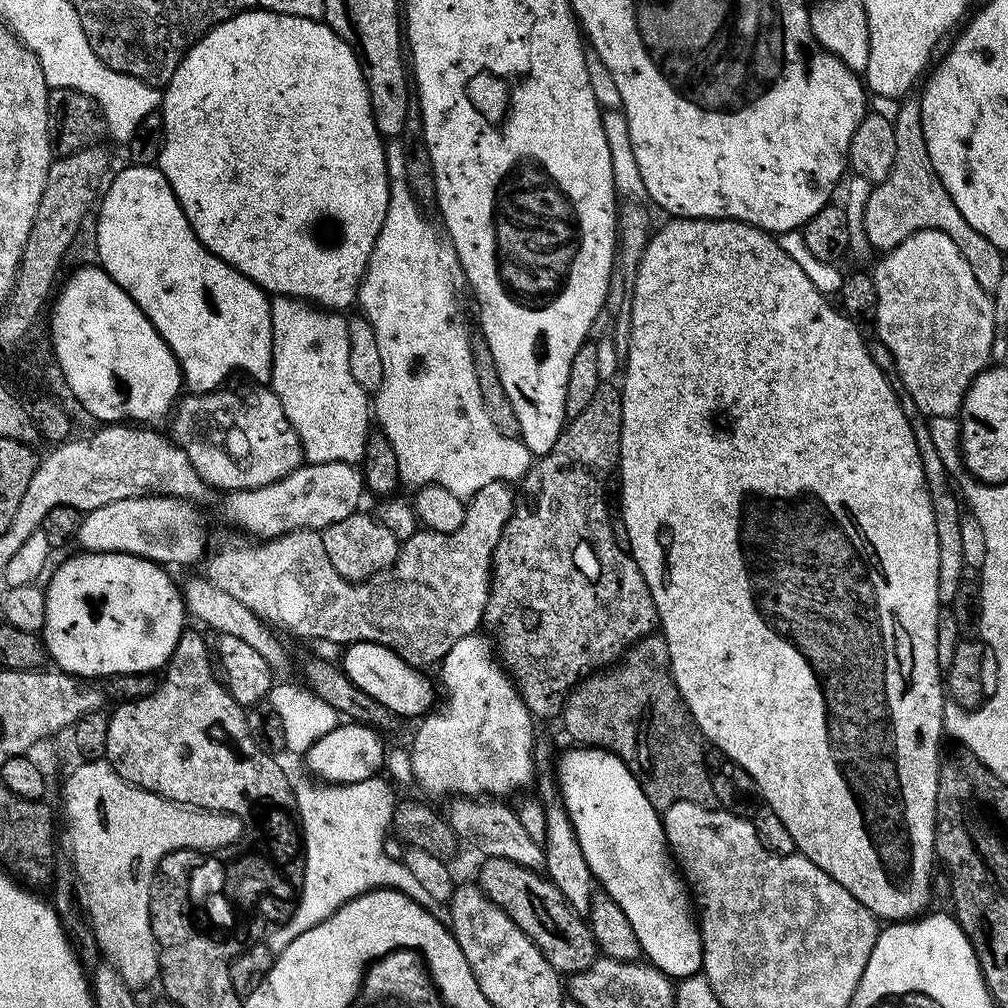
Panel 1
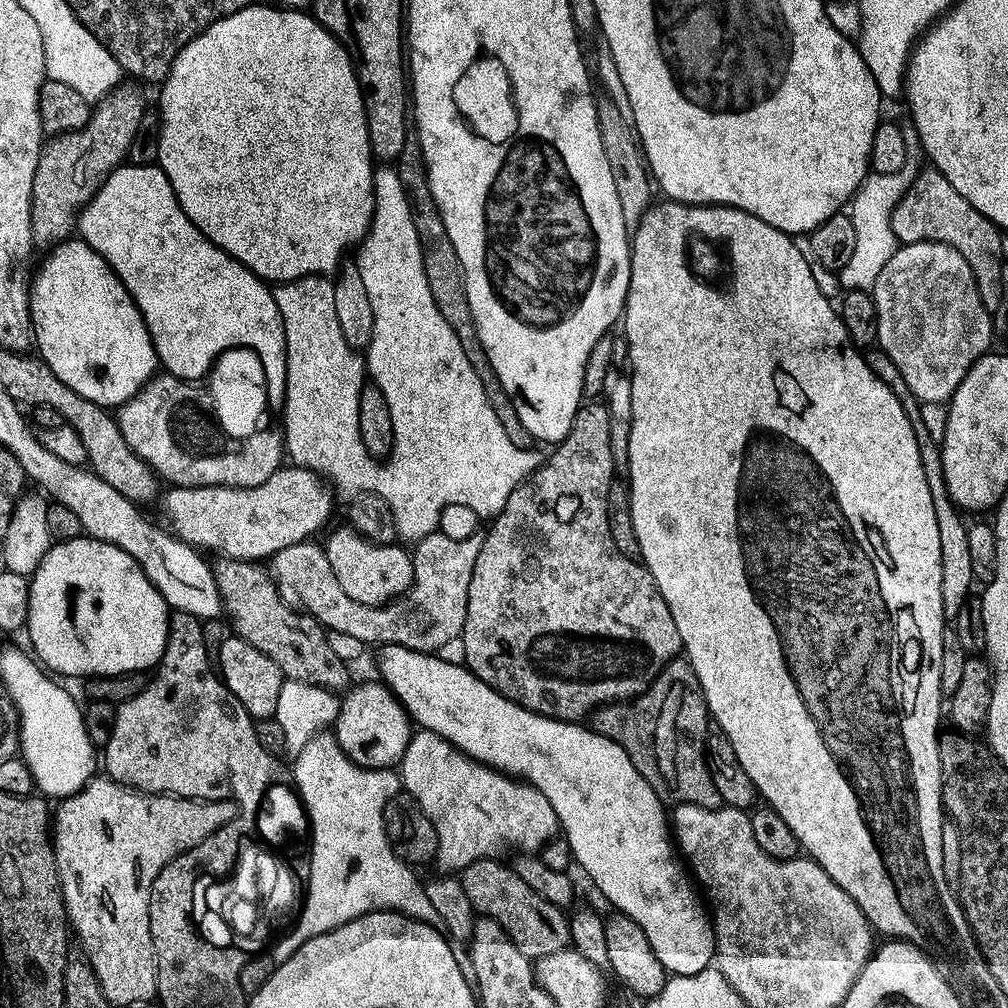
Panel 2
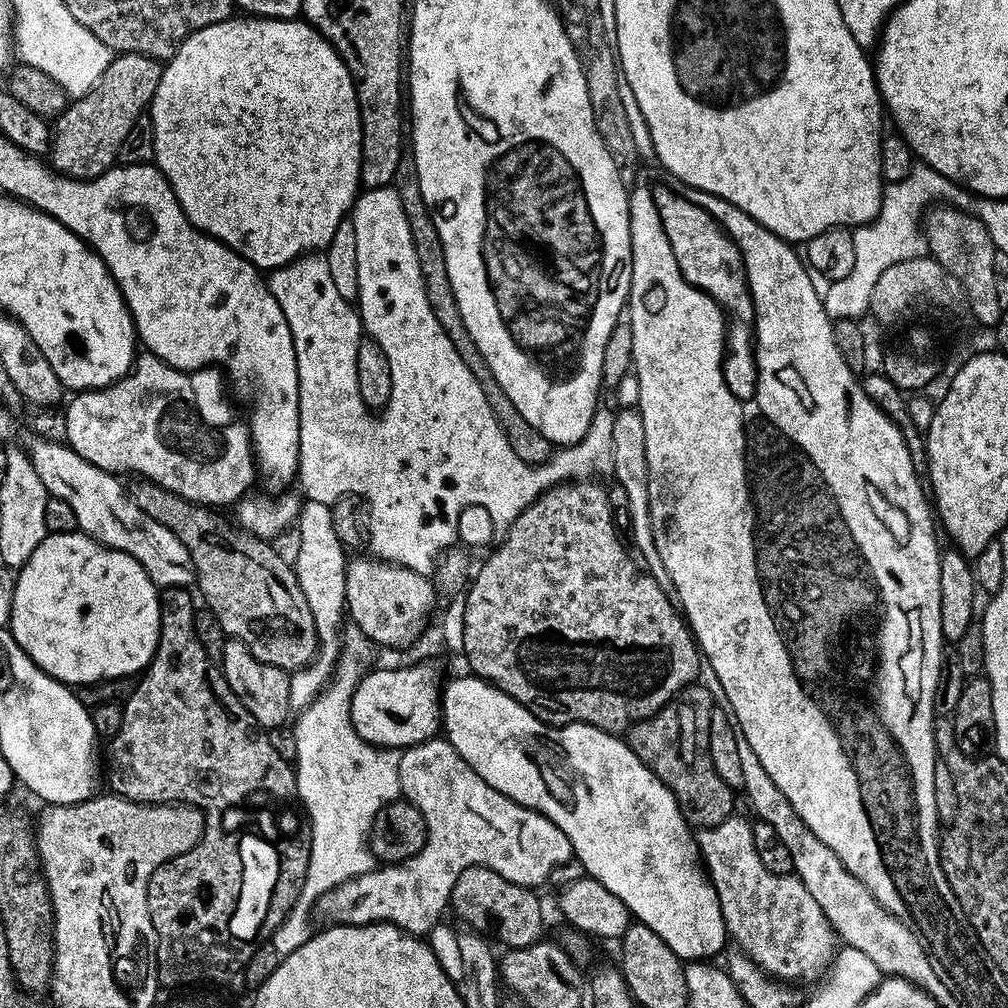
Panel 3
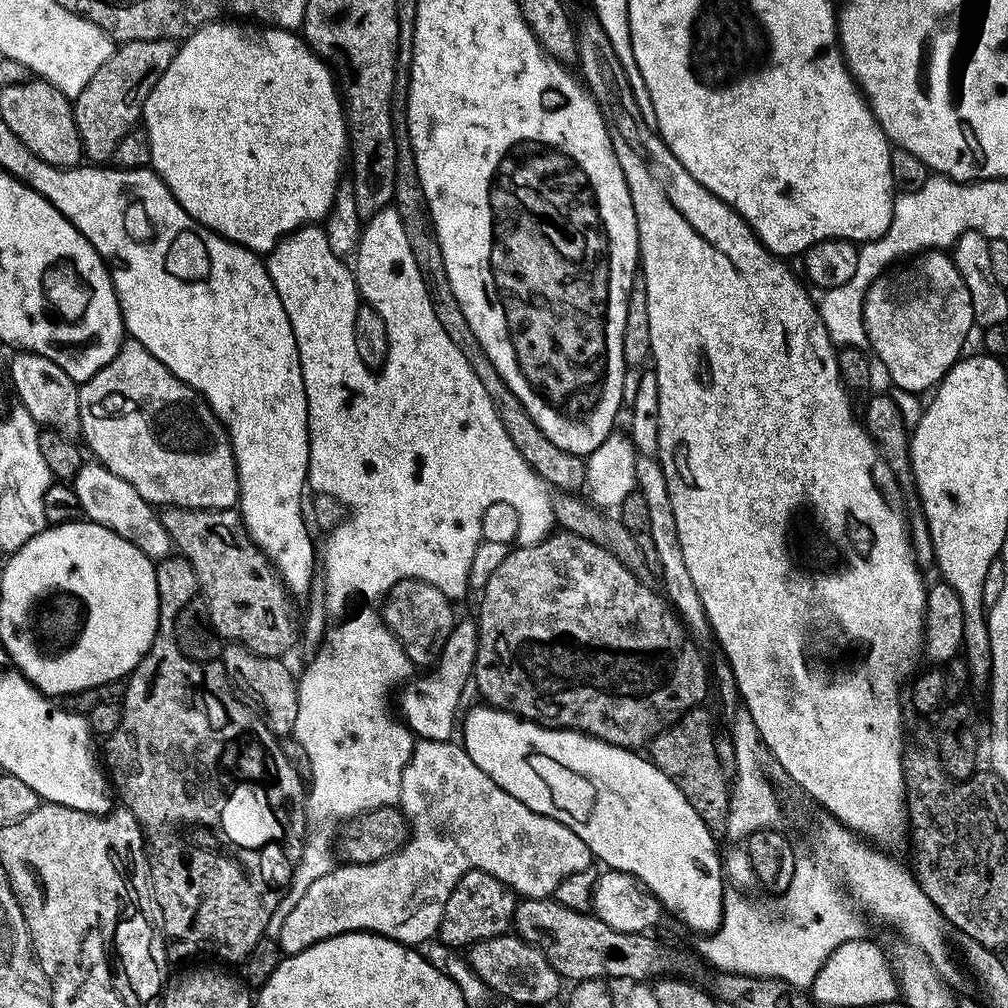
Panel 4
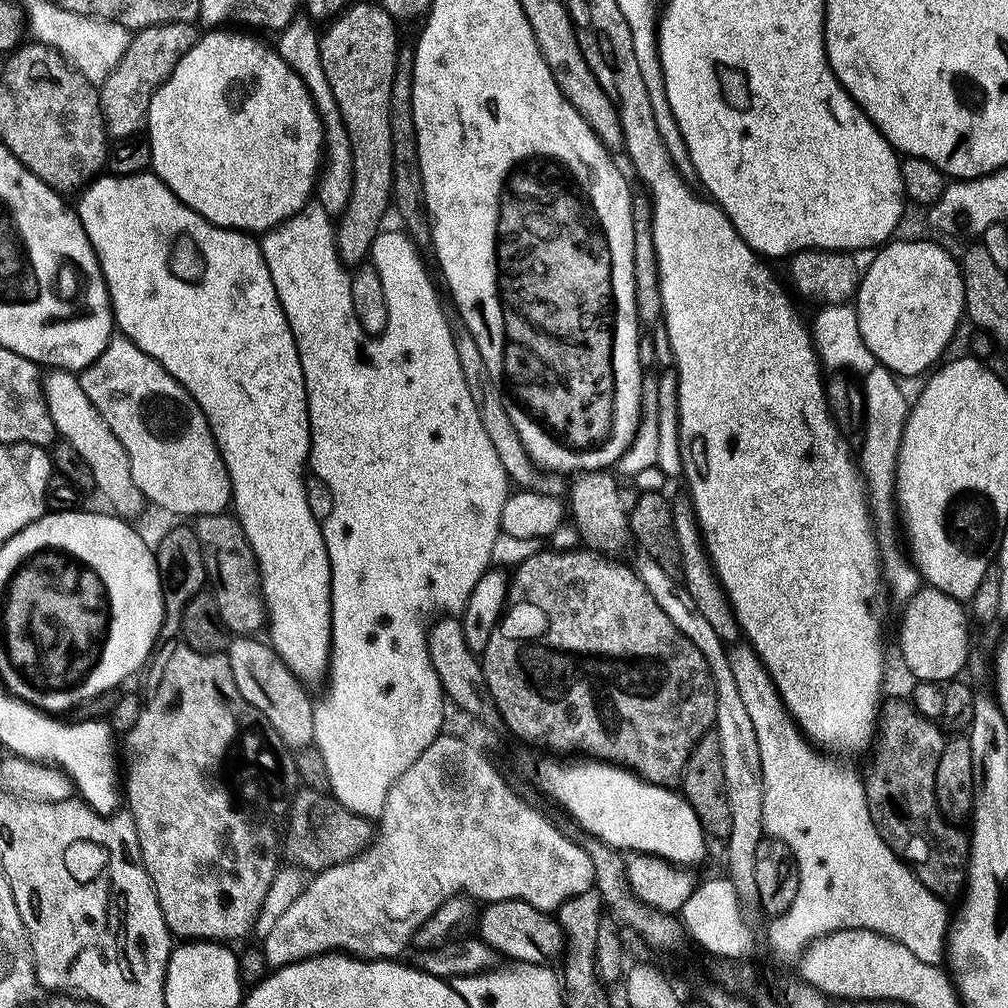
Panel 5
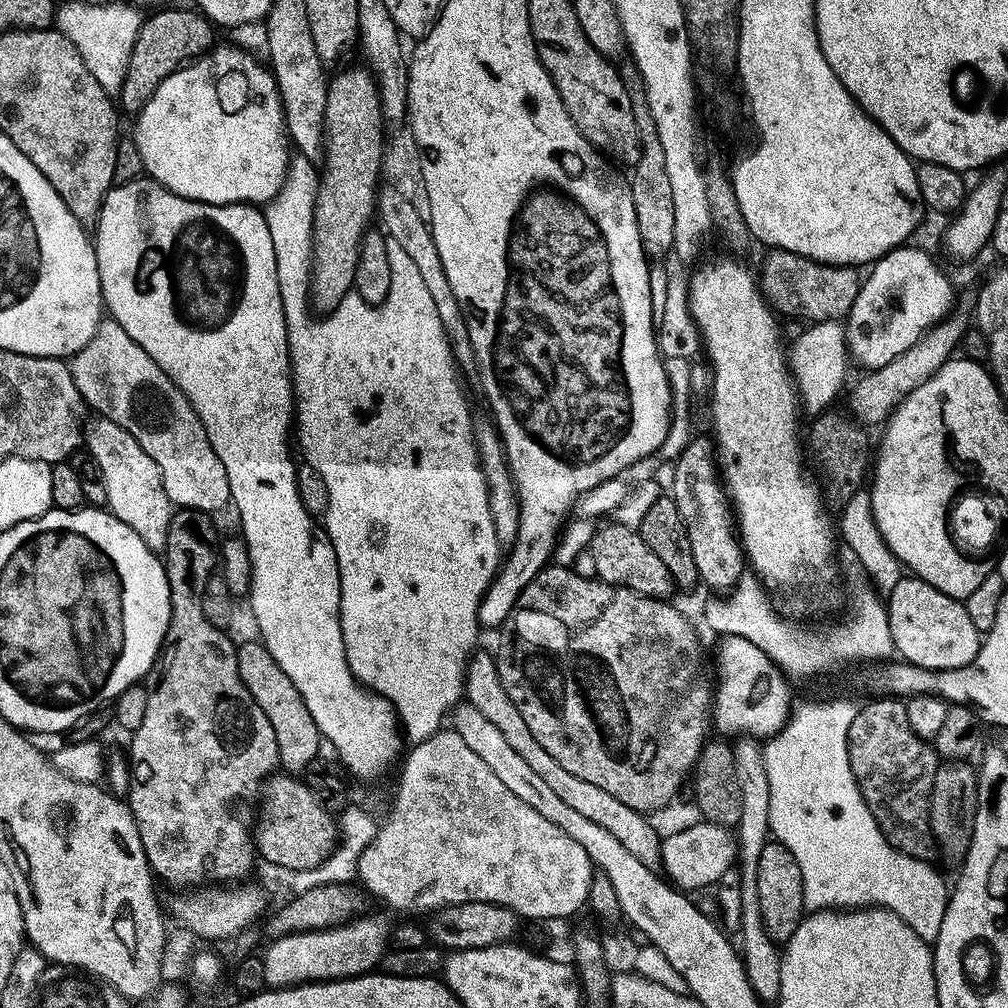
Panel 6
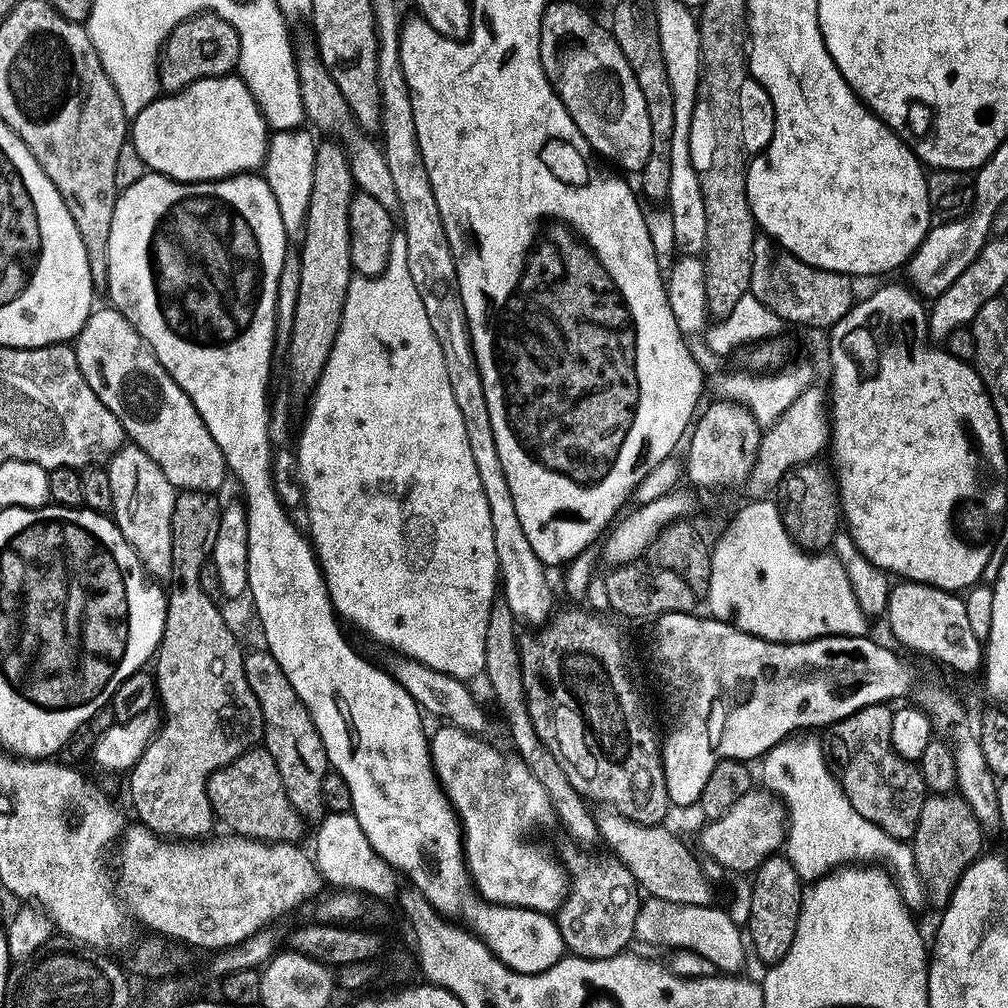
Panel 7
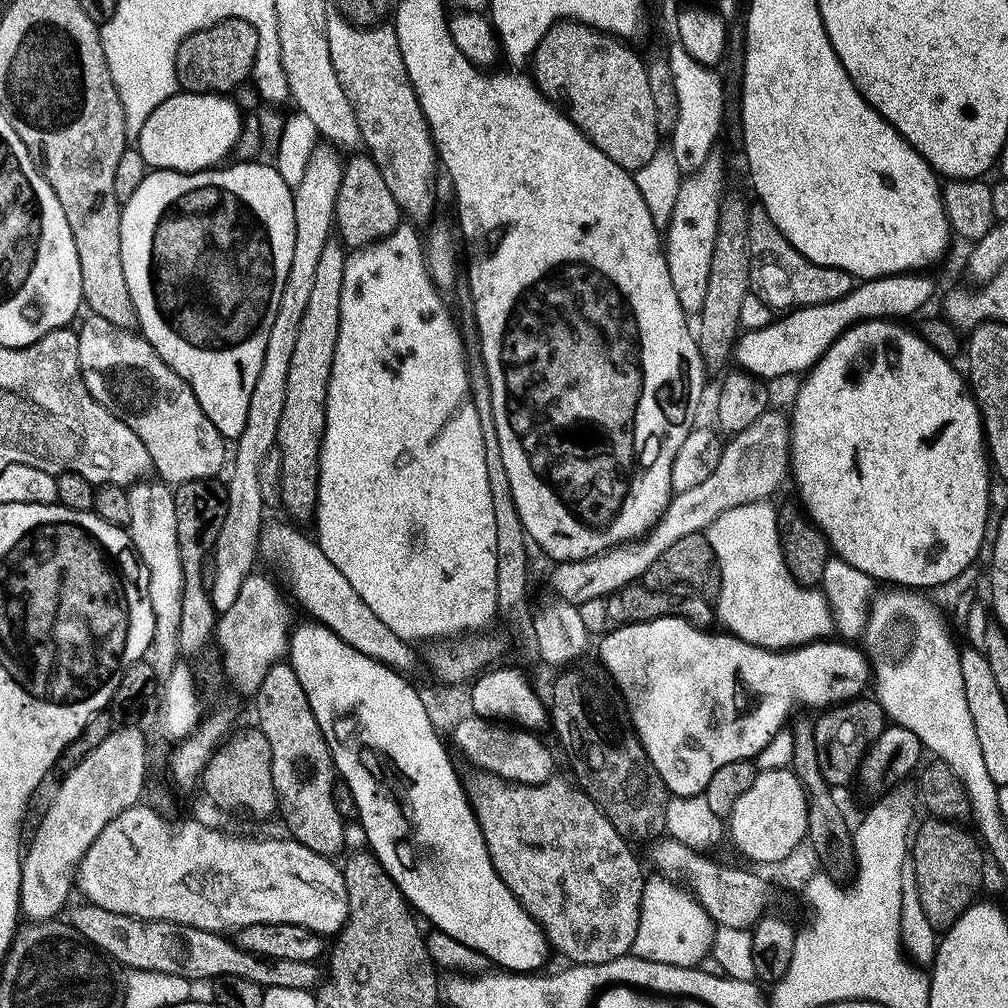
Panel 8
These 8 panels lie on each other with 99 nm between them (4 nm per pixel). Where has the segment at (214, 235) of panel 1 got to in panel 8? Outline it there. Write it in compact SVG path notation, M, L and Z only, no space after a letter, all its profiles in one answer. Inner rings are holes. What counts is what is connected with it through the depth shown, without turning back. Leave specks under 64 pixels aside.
M177 91L176 95L166 98L146 118L139 136L135 137L134 146L142 154L142 158L148 163L149 169L167 170L170 172L201 172L203 168L215 168L220 160L233 147L237 147L241 129L242 117L236 109L236 104L224 94L214 92L185 92Z

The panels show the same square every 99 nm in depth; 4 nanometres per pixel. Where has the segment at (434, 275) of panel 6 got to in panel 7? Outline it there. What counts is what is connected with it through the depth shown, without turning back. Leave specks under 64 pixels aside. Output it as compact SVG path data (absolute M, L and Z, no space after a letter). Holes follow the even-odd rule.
M308 83L301 87L300 93L304 99L305 117L309 121L313 120L324 131L324 134L331 134L342 141L344 151L348 153L348 161L350 162L355 187L363 195L374 198L376 202L382 202L382 206L386 206L388 212L395 213L400 206L398 190L394 186L393 176L390 175L390 166L386 166L383 147L377 141L375 144L368 137L371 135L357 123L352 111L348 109L348 103L344 101L336 86L333 84L325 85L318 87L316 92L313 92L313 86Z

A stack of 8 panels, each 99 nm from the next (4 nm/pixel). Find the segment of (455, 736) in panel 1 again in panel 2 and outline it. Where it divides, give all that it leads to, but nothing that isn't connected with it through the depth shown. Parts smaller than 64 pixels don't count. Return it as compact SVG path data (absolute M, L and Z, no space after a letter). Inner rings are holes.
M420 730L413 735L398 765L398 775L403 791L415 798L438 834L435 863L441 864L445 873L462 870L475 860L495 857L500 854L496 852L502 851L507 844L513 844L517 853L536 854L548 841L557 839L560 823L554 814L554 806L546 802L546 794L542 794L542 790L519 778L497 772L486 764L479 764L477 760L471 760L465 752L438 734Z

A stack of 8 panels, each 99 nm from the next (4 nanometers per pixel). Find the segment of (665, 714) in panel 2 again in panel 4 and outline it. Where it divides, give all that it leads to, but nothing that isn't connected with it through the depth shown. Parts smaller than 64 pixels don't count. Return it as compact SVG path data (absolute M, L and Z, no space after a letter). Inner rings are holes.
M701 706L687 712L682 719L677 720L671 728L665 728L650 745L650 759L657 767L664 769L664 772L681 790L682 794L694 808L702 822L716 838L723 837L728 830L728 812L732 809L732 798L730 795L730 780L724 777L725 765L721 764L716 753L717 737L712 736L712 716L707 712L707 707Z

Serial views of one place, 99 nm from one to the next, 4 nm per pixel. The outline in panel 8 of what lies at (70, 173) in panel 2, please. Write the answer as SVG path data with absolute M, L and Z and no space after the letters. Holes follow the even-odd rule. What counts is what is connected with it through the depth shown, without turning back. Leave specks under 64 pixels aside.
M223 20L217 24L212 24L209 28L198 30L194 34L187 36L178 46L178 54L176 55L176 83L185 92L214 92L217 94L231 93L231 88L236 88L244 79L253 75L256 67L256 55L258 54L258 34L254 30L254 26L250 26L250 22L245 20Z

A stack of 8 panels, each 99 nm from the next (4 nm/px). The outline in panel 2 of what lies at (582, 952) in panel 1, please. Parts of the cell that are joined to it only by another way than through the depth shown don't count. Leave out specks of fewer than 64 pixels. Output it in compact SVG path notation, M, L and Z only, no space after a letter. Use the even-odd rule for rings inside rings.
M485 858L466 865L459 873L460 885L470 898L473 912L489 916L513 940L514 946L529 958L555 955L571 945L569 917L565 909L546 902L542 894L530 890L522 878L518 878L515 867L499 864L499 859Z

